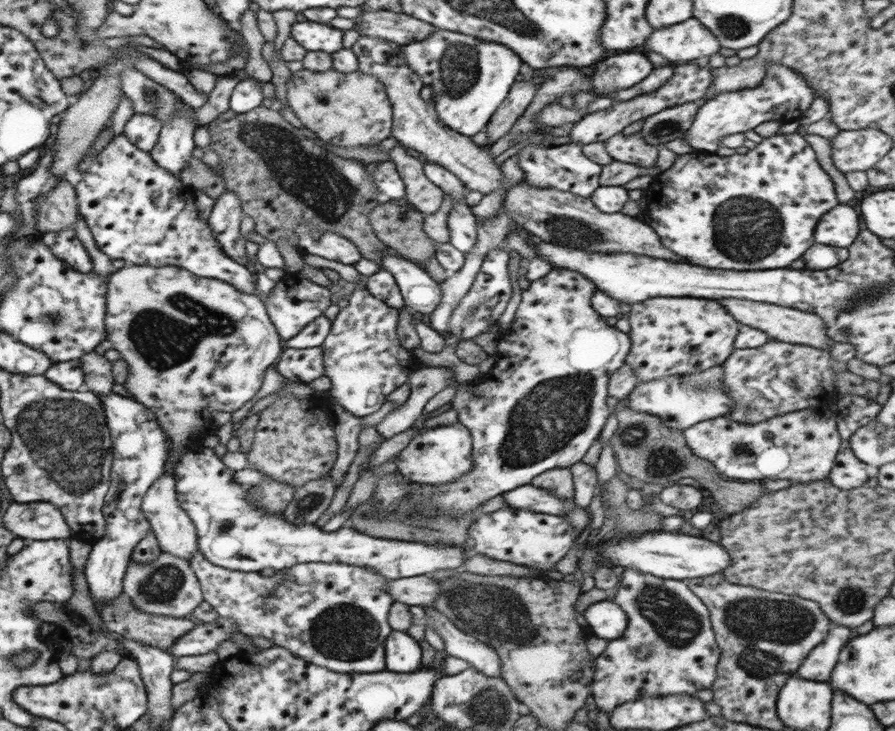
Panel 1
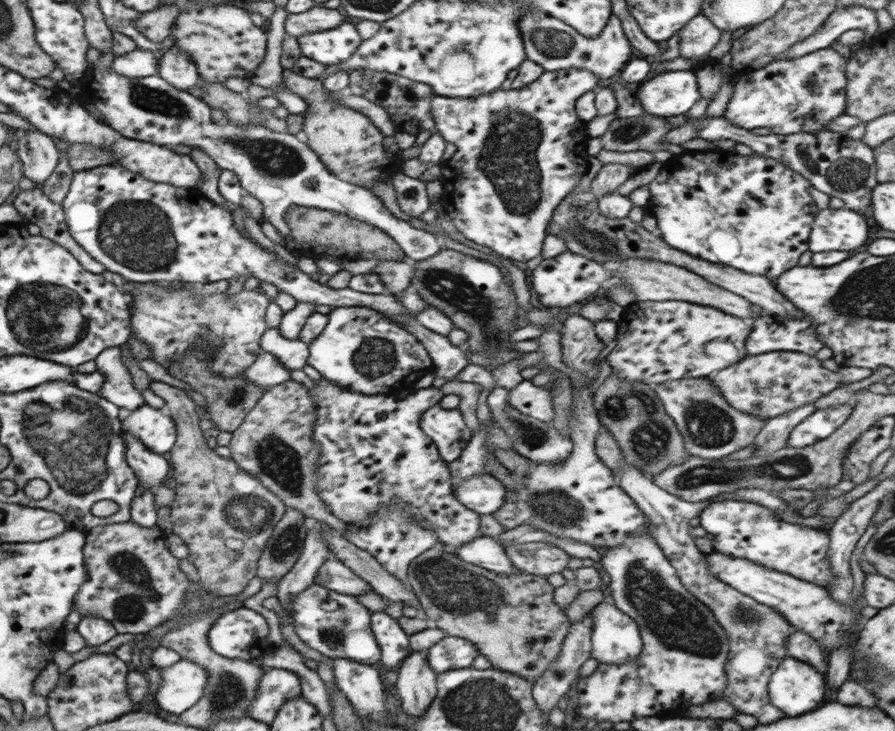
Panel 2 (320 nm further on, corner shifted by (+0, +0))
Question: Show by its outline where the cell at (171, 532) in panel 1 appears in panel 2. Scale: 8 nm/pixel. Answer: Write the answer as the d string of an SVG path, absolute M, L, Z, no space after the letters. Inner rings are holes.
M123 430L121 437L127 446L125 459L128 467L134 472L139 484L156 494L156 490L165 486L171 463L161 454L150 452L132 433Z

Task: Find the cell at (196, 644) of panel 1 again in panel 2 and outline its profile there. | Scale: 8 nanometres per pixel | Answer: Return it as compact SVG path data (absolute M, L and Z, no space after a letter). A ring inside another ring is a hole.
M240 606L226 612L226 614L222 614L212 625L208 633L208 644L214 652L226 658L239 658L259 664L268 655L268 648L266 650L260 649L260 640L268 638L268 631L268 622L262 614L258 614L258 612L254 612L254 610L245 606Z

